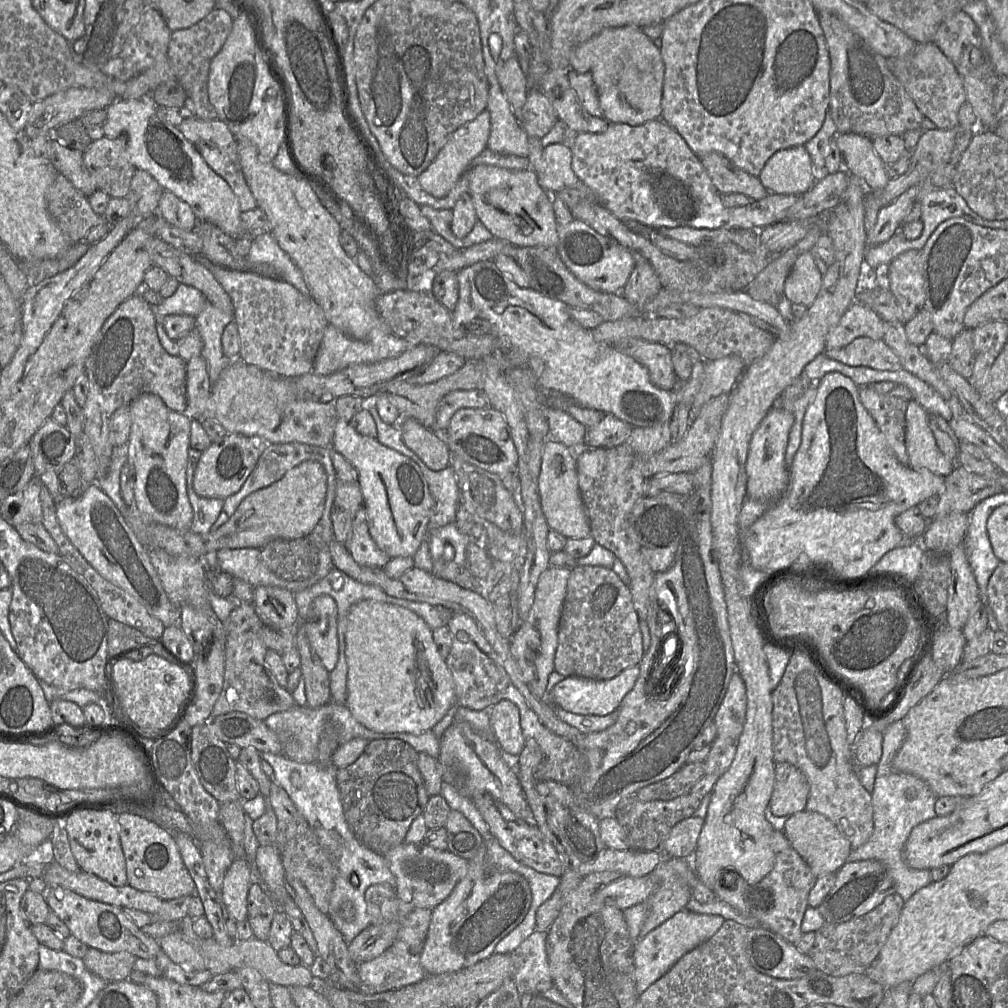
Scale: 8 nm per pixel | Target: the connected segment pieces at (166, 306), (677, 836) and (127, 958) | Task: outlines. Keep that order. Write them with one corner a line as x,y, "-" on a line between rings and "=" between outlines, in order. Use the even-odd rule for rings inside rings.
180,283
176,292
169,298
163,299
159,305
152,306
158,318
168,315
187,315
197,317
207,303
204,294
198,289
=
696,816
679,822
671,829
658,851
674,858
692,858
704,823
704,819
=
89,947
82,959
87,970
111,983
129,979
137,957
129,952
106,953

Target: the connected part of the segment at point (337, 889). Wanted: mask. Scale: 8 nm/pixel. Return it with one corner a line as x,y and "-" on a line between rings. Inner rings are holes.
261,752
261,755
274,770
272,780
287,792
299,813
316,834
320,845
330,854
335,863
336,878
330,897
328,916
345,942
349,944
360,932
371,925
364,896
367,888
382,883
396,888
395,877
383,855
363,846
350,830
345,820
337,787
337,767
332,763
328,765
299,763
283,754
-
344,901
351,901
355,907
355,916
352,920
346,921
339,916
339,907

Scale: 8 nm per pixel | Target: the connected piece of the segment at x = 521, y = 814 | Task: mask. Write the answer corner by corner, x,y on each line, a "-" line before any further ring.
453,722
440,737
438,760
442,767
443,783
453,786
461,795
473,798
479,793
487,793
519,819
535,824
516,769
496,741
485,738
465,722

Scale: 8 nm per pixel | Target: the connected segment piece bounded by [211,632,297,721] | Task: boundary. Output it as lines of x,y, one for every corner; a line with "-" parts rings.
253,632
228,635
225,647
225,673
222,691
212,709
211,717
229,712
243,712
261,721
270,715
297,706
286,688
281,687
265,664
268,649

